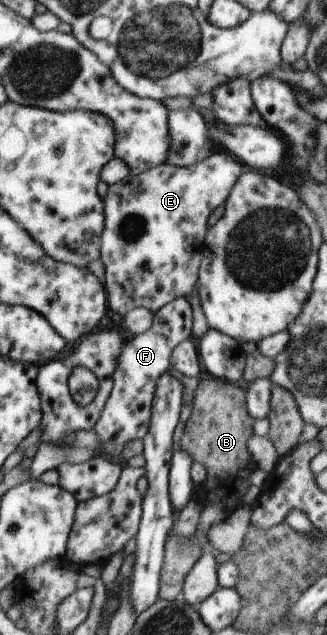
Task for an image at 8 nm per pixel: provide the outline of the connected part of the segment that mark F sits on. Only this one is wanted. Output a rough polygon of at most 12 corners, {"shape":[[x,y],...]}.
{"shape":[[178,297],[126,340],[93,428],[118,451],[148,434],[155,384],[190,334]]}

